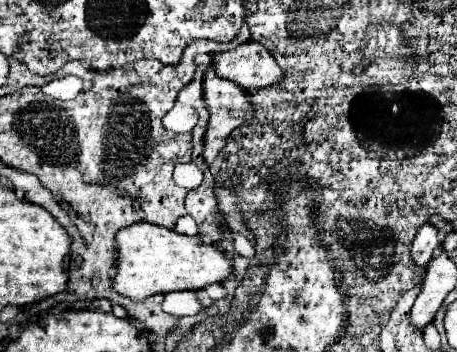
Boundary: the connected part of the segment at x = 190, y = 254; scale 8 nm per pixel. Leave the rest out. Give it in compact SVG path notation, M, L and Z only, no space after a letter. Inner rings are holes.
M135 222L135 224L119 230L117 236L115 236L115 240L117 240L117 274L115 274L115 278L113 278L113 290L119 292L119 294L123 294L123 296L127 296L127 298L131 298L131 300L145 300L145 298L149 298L149 296L153 296L153 294L167 294L167 292L173 292L173 290L199 290L199 288L205 288L205 286L209 286L209 284L223 282L223 280L231 274L231 270L233 270L233 268L231 268L231 260L229 260L223 252L219 252L217 246L207 246L207 244L203 244L203 242L201 242L201 236L177 234L177 232L173 232L173 230L167 230L167 228L157 226L157 224L151 224L151 222Z

